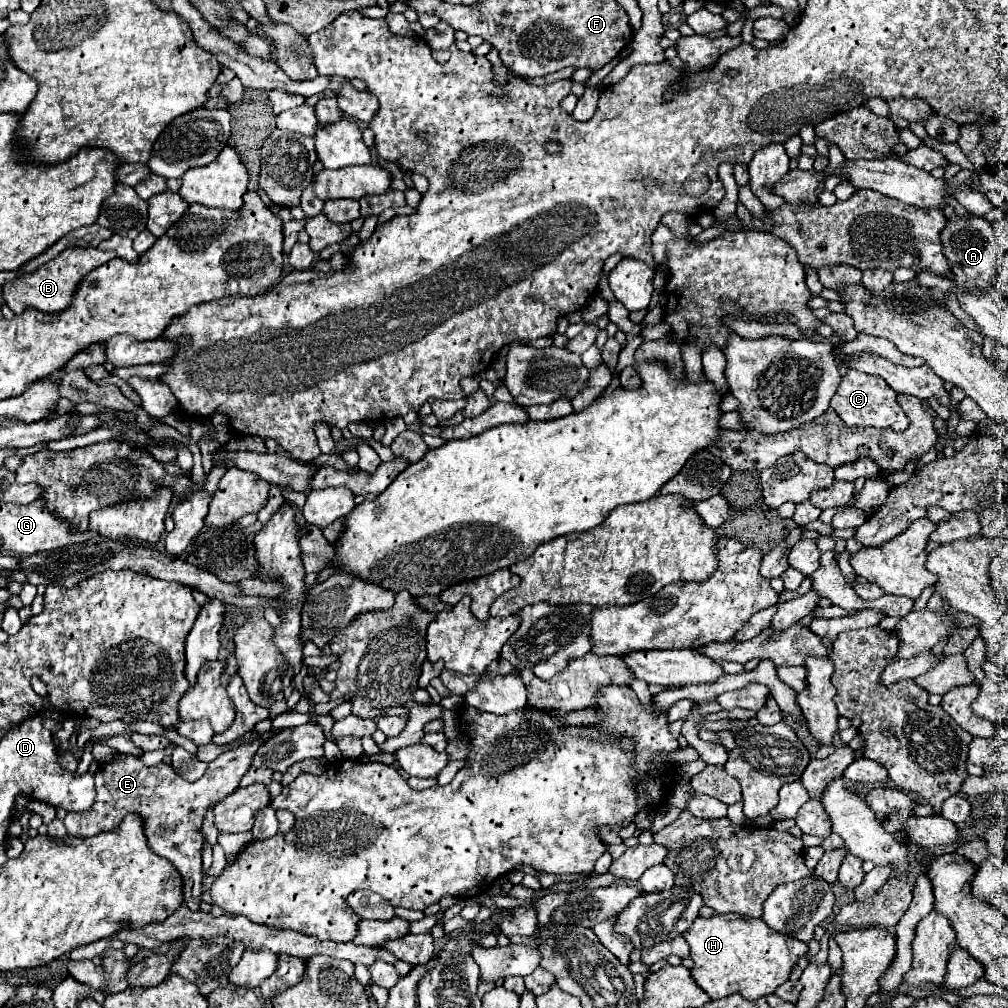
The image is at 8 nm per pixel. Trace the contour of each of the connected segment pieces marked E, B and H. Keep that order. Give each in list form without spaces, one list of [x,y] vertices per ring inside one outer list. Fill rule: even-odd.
[[[273,729],[267,733],[257,733],[257,741],[245,741],[239,747],[221,753],[215,761],[209,763],[205,775],[193,783],[179,777],[169,763],[157,763],[149,767],[135,755],[117,753],[113,761],[99,765],[99,769],[95,771],[97,797],[93,809],[87,809],[85,813],[67,813],[63,821],[65,829],[69,835],[75,837],[91,837],[101,831],[113,831],[127,813],[139,813],[145,821],[145,835],[151,851],[165,857],[179,869],[179,873],[183,875],[185,905],[191,911],[195,911],[199,909],[201,901],[201,881],[203,881],[201,825],[205,813],[239,787],[241,777],[251,767],[253,761],[251,757],[269,737],[273,737]]]
[[[68,247],[37,270],[23,273],[17,279],[5,283],[5,287],[3,287],[5,303],[15,315],[23,313],[27,307],[33,307],[41,313],[59,313],[59,309],[67,309],[69,301],[73,301],[73,293],[77,291],[81,277],[85,277],[85,273],[89,273],[91,269],[97,269],[115,257],[117,257],[115,251],[101,251],[95,247],[85,247],[85,249],[83,247]]]
[[[736,913],[711,915],[709,919],[697,917],[683,937],[691,947],[691,977],[711,999],[723,999],[733,993],[745,999],[759,999],[775,993],[809,949],[807,943],[773,931],[762,918]]]

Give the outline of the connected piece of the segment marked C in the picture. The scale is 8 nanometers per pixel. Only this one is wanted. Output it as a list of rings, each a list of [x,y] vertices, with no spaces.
[[[857,371],[847,373],[831,399],[831,409],[849,427],[889,427],[893,431],[905,431],[909,427],[909,417],[897,403],[897,393],[893,393],[893,389],[889,389],[889,385],[885,385],[885,381],[875,375],[865,375]]]

